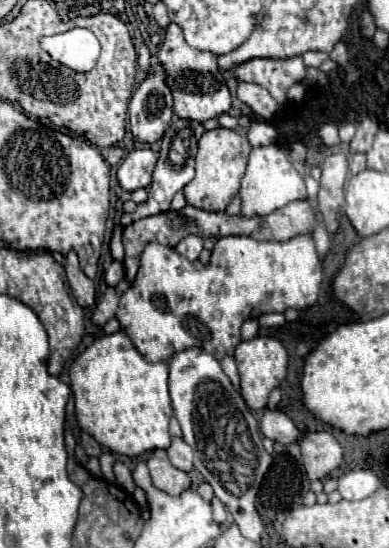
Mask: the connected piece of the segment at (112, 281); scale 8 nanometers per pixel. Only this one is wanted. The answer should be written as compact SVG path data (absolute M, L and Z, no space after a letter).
M113 261L109 265L109 269L105 271L105 283L107 287L117 287L117 283L123 279L123 263L121 261Z

